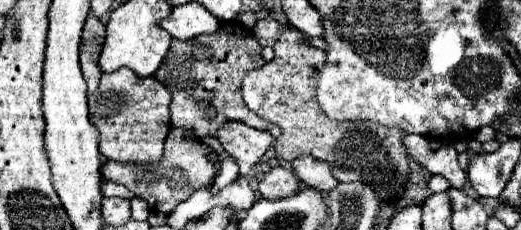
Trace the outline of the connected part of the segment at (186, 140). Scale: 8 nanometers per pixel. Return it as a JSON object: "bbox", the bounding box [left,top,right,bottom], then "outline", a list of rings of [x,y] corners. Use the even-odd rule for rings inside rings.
{"bbox":[100,128,214,214],"outline":[[[170,128],[166,138],[164,154],[158,164],[120,164],[116,160],[106,160],[100,168],[102,178],[126,186],[134,196],[148,202],[152,210],[170,214],[178,202],[186,200],[194,190],[210,188],[214,178],[214,162],[206,158],[202,144],[196,140],[194,132],[184,128]]]}

